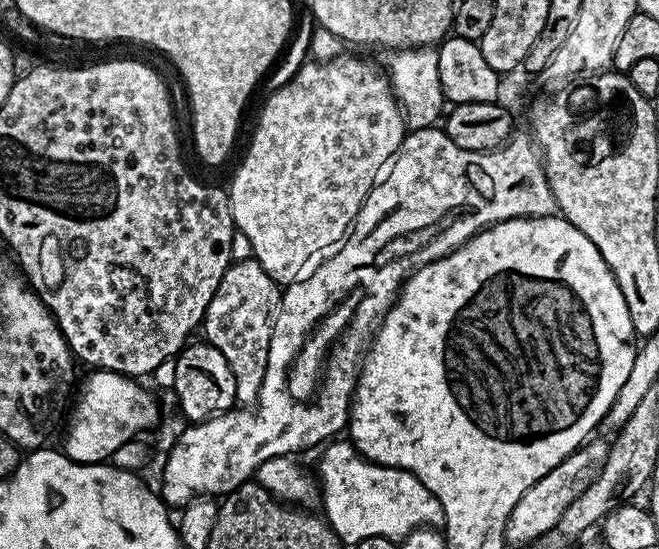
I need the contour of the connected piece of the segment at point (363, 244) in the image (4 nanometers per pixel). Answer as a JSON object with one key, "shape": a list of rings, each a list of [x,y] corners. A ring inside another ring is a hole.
{"shape":[[[436,126],[409,131],[405,135],[402,146],[392,157],[386,175],[377,179],[376,184],[370,190],[348,235],[344,237],[343,244],[339,245],[338,250],[333,251],[324,263],[318,266],[318,270],[314,270],[314,274],[310,274],[310,278],[297,284],[289,284],[283,289],[280,308],[276,312],[274,330],[270,338],[270,358],[266,362],[266,378],[262,378],[260,398],[254,408],[256,416],[247,416],[244,413],[247,411],[244,410],[229,410],[220,413],[219,416],[211,416],[208,420],[189,423],[188,429],[173,442],[172,449],[168,452],[168,461],[164,464],[164,485],[158,488],[164,503],[179,510],[191,500],[195,500],[197,496],[223,497],[225,494],[233,492],[238,486],[249,483],[255,477],[258,466],[262,466],[262,462],[270,462],[270,458],[279,456],[300,454],[296,452],[302,451],[303,448],[312,448],[315,444],[323,445],[325,442],[339,437],[348,427],[348,413],[352,406],[352,394],[356,390],[356,378],[360,365],[372,342],[372,337],[376,335],[376,330],[385,314],[391,310],[400,289],[404,286],[404,281],[422,266],[435,260],[441,260],[443,256],[451,254],[455,248],[462,247],[470,237],[478,235],[483,228],[488,228],[491,224],[527,216],[550,216],[556,211],[556,195],[552,192],[548,175],[544,172],[543,159],[534,147],[531,135],[519,136],[516,134],[507,143],[495,148],[492,152],[475,152],[474,150],[462,150],[462,146],[454,146],[454,142],[450,142],[448,135]]]}

